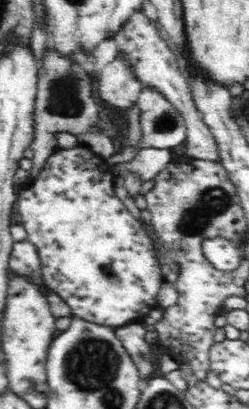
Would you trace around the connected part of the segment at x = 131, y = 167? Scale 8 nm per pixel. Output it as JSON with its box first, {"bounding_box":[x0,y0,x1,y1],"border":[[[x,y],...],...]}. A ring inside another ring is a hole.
{"bounding_box":[112,148,173,180],"border":[[[143,148],[136,150],[135,153],[137,156],[131,162],[122,162],[112,166],[115,177],[134,172],[141,177],[141,180],[149,180],[156,177],[161,170],[165,170],[173,161],[173,153],[167,148]]]}

